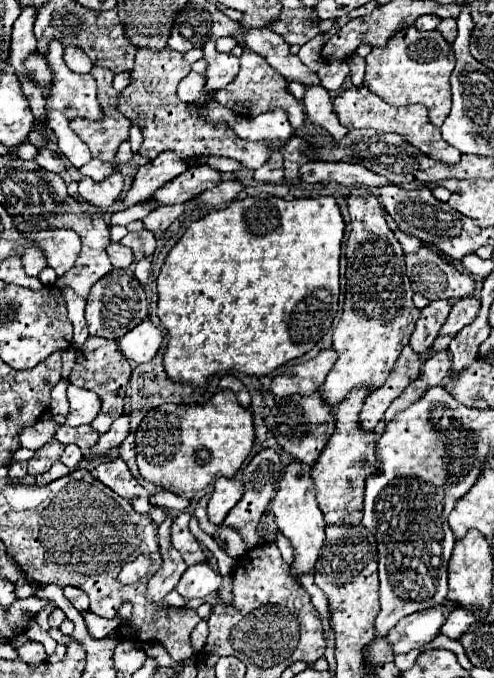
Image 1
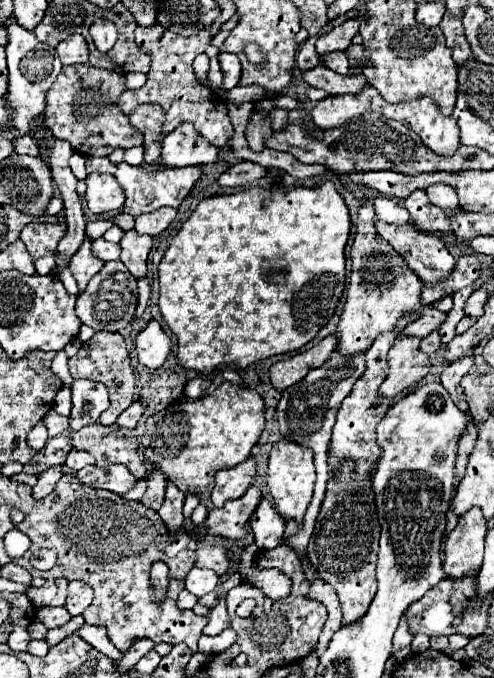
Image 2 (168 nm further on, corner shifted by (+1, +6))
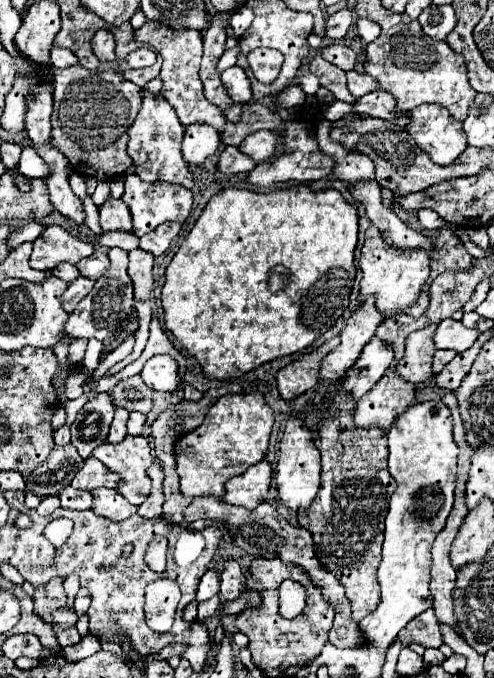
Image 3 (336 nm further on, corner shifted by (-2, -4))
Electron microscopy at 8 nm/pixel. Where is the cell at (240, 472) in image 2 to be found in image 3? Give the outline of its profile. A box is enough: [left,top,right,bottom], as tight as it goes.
[223,460,271,510]

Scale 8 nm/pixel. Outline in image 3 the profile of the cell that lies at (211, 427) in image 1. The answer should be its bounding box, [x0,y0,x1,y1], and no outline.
[173,392,273,498]

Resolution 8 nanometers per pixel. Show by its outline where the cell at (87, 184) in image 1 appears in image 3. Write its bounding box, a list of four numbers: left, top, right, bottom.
[99,198,131,232]

